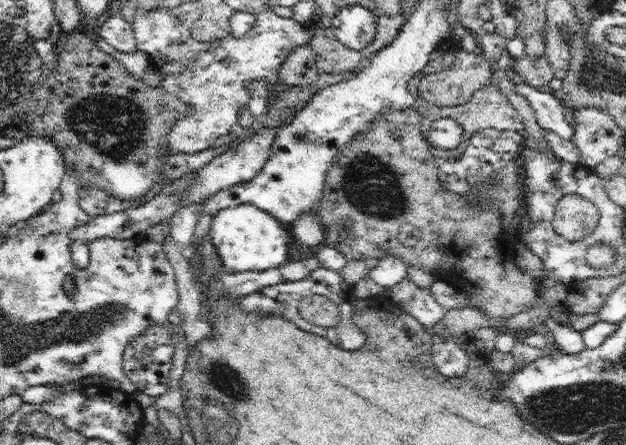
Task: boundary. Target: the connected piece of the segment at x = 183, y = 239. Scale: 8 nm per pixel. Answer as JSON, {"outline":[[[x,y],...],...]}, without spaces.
{"outline":[[[208,201],[197,203],[188,207],[180,207],[179,210],[170,218],[171,237],[176,245],[189,246],[192,244],[199,218],[204,212],[204,206]]]}

